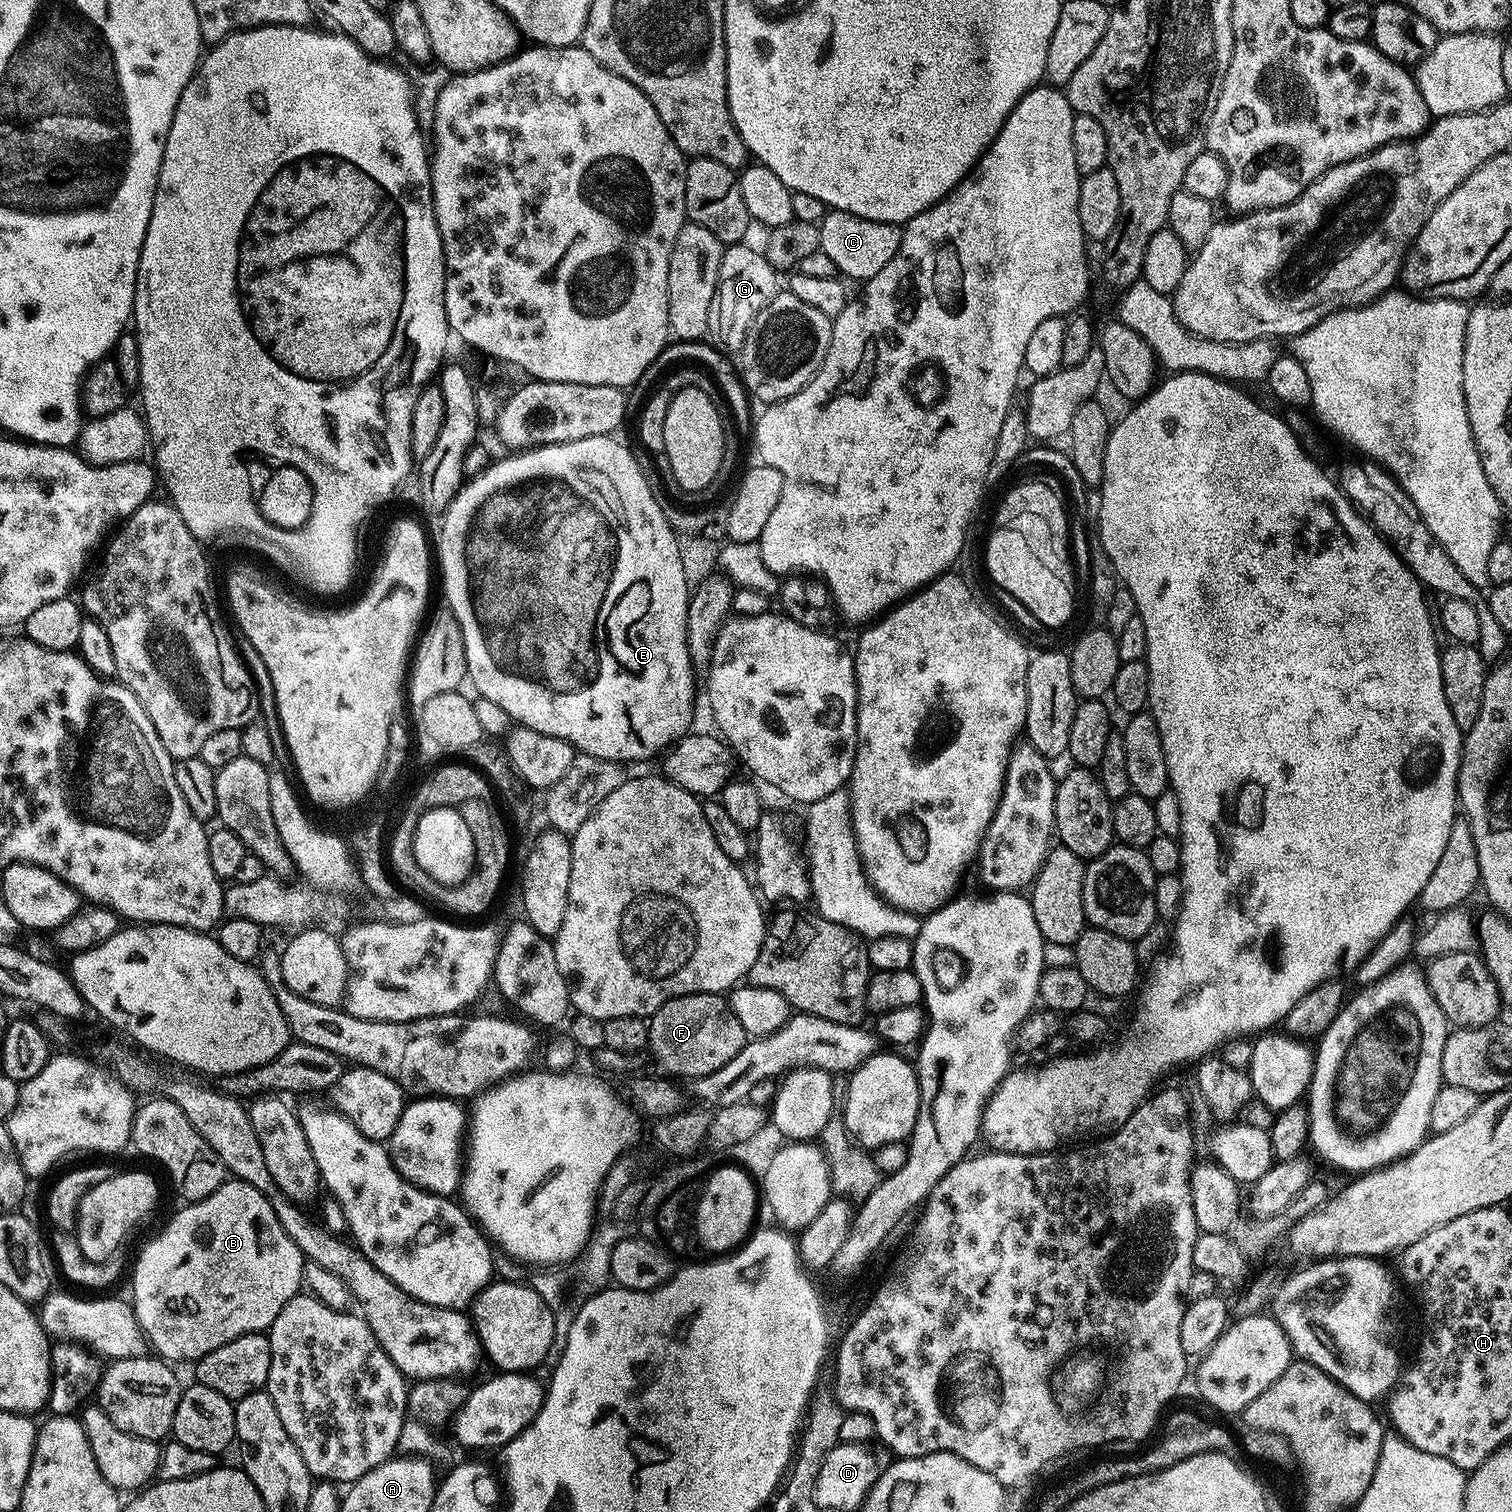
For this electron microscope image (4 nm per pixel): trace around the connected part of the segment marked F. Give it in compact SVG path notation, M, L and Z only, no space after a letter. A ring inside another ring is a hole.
M695 992L685 996L676 996L673 1000L667 1000L659 1010L652 1013L648 1020L648 1048L652 1056L673 1077L688 1076L695 1078L705 1076L730 1062L738 1050L746 1042L746 1033L742 1022L732 1012L732 1005L719 992Z

